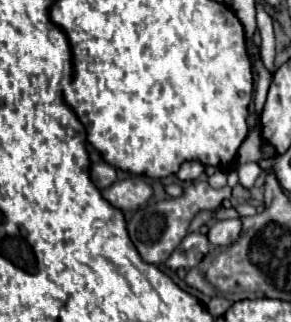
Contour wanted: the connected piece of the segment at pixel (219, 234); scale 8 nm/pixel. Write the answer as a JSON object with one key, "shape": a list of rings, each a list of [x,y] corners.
{"shape":[[[225,219],[225,221],[217,221],[207,237],[209,237],[209,243],[219,247],[219,245],[229,245],[233,243],[241,233],[241,219]]]}

